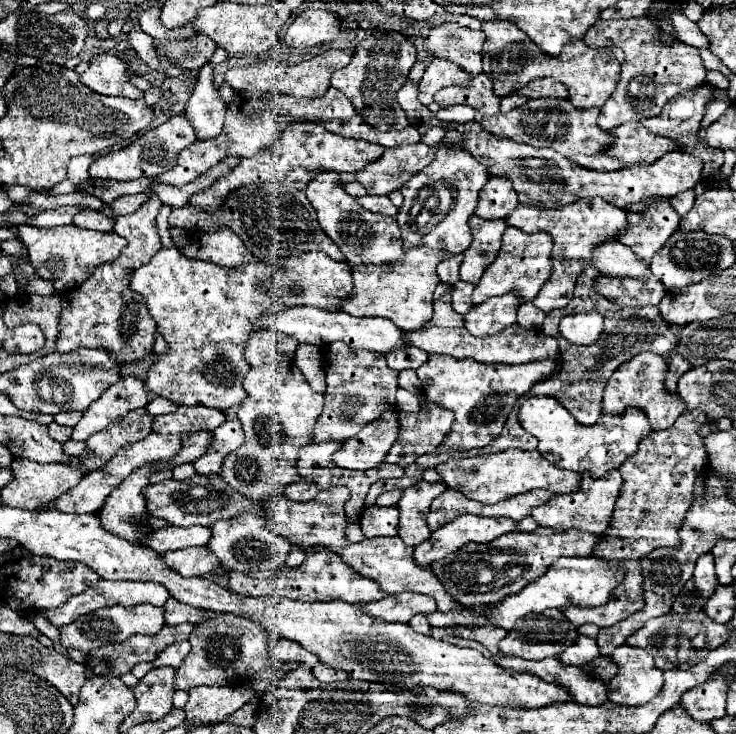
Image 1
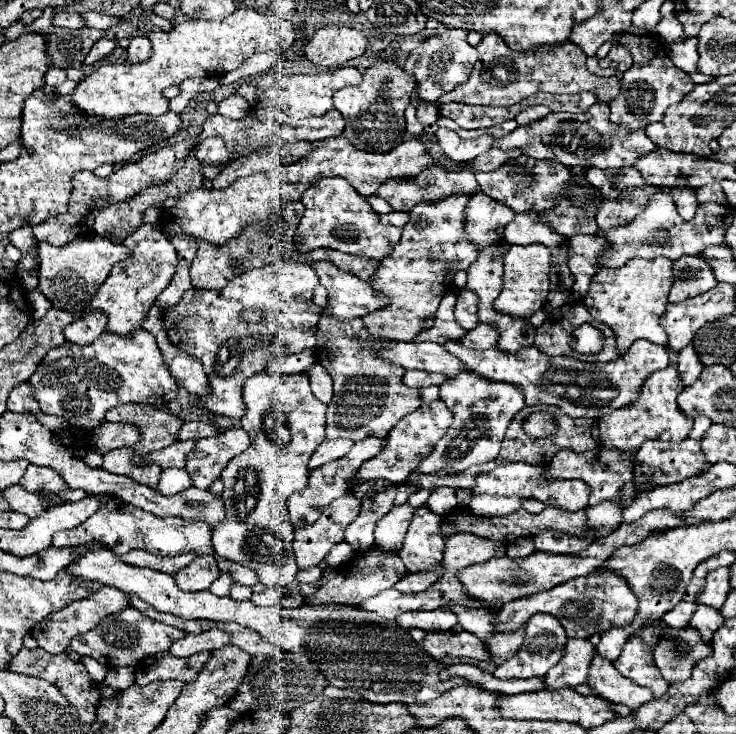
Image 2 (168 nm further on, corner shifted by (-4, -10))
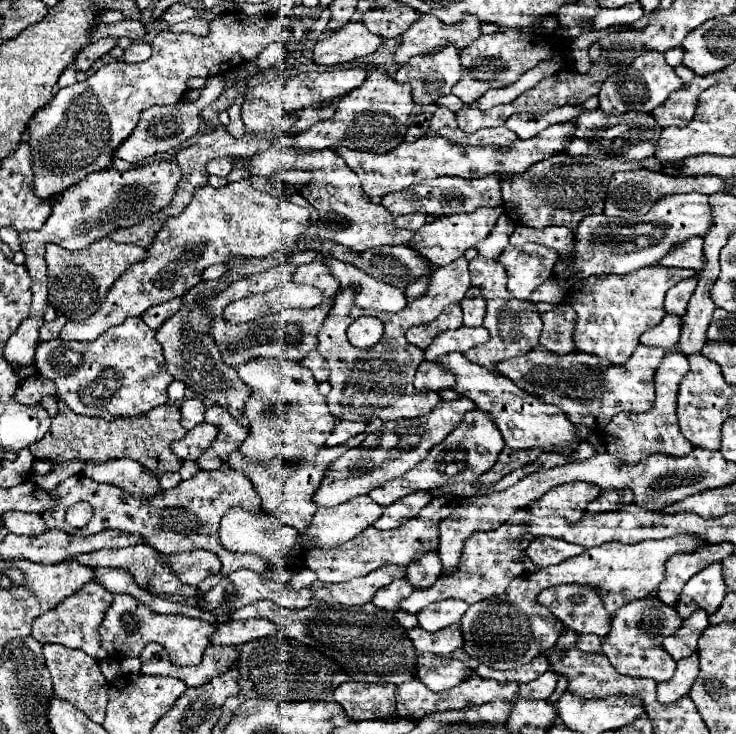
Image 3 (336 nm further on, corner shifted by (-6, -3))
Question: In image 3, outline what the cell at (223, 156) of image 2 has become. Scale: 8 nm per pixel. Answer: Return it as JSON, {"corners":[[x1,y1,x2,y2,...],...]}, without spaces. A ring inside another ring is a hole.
{"corners":[[216,157,216,159,210,159,206,165,206,171,218,177,226,177,230,169,232,169,232,157]]}

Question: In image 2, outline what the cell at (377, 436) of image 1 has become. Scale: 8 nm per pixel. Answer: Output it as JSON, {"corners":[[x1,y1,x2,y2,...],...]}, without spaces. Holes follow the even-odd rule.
{"corners":[[370,436,370,438,366,438,366,440,356,442,346,456,342,456,342,458,338,458,338,460,332,460,330,464,324,464,324,466,316,468,314,472,310,472,310,478,308,478,306,488,300,490,300,492,296,492,296,494,292,494,292,496,286,500,292,526,294,526,294,528,304,528,304,526,316,522,318,516,322,514,322,510,324,510,332,500,336,500,338,496,342,496,342,494,348,492,350,476,352,476,366,460,374,458,382,448,384,448,384,440]]}

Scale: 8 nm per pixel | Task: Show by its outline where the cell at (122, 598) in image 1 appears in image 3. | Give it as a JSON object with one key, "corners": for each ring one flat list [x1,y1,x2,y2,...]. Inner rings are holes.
{"corners":[[96,581,86,583,78,593,64,599,56,609,36,617,36,621,32,625,32,637,40,643,60,643,60,645,66,645,72,649,82,649,84,653,92,655,94,659,104,659,106,651,100,647,98,627,110,605,112,605,112,593,108,589,104,589]]}

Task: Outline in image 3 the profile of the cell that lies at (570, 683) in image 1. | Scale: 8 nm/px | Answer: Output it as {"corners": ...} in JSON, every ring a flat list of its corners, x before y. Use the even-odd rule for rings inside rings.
{"corners":[[434,653,418,655,418,679,432,691,446,691,462,681,466,681,472,669,454,657,436,657]]}

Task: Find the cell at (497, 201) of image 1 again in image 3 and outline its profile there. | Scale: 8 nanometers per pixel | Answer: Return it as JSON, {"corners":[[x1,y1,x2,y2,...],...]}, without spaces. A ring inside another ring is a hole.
{"corners":[[480,207,474,213,456,213,456,215,440,217,432,223,426,223,422,229,418,229,410,241,410,247,416,249,420,255,428,257,438,267,448,265,454,259,462,257,464,251,470,249,472,245,484,241,488,237,488,233,494,229,494,225,502,213,504,213,502,207]]}

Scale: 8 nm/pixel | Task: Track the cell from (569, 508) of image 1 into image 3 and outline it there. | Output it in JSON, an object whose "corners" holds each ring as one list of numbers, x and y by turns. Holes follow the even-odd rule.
{"corners":[[534,537,526,549,526,555,536,563,538,569,558,565,580,553,584,553,582,545,574,545,558,537]]}

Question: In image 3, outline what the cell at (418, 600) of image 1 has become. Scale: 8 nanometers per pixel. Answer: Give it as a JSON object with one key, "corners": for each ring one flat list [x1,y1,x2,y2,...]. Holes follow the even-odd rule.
{"corners":[[444,599,444,601,438,601,436,605,430,605,428,609,422,609,416,617,422,629,434,633,444,627,460,623,460,617,464,615,466,609,468,605,464,605,464,601,460,599]]}

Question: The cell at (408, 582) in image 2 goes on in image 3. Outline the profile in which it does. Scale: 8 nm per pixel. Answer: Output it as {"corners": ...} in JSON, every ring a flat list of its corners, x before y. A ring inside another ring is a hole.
{"corners":[[400,577,396,581,392,581,390,585,386,585,384,589,380,589,376,593,376,599,372,601,376,607,386,609,386,611,396,611,400,607,400,601,404,597,408,597,414,591,414,587,408,583,406,577]]}

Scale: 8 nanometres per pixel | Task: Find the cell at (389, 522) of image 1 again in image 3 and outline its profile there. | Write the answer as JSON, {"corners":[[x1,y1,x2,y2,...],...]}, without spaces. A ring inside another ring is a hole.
{"corners":[[412,493,412,495,406,495,402,497,400,501,384,507,384,513,382,517,374,523,374,527,378,529,396,529,396,525,402,525,404,521,416,517,420,513,420,509,424,505,428,505,432,501,430,493]]}

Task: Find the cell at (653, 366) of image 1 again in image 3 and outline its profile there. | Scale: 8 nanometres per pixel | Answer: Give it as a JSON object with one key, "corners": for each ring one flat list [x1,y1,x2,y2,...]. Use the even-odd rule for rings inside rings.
{"corners":[[666,353,664,363,658,367,654,377,656,387,656,401,650,411,646,413,620,413,612,417,612,421,604,427,604,443,606,451,620,461,636,465,642,461,642,455,648,457,652,453,666,453,666,455,688,455,692,451,692,443,680,433,678,419,676,419,676,393,678,385,688,373,688,359,682,353]]}

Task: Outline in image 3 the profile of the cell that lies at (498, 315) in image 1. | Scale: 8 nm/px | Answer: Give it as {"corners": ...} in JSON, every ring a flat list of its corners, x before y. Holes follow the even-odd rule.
{"corners":[[462,325,460,329,454,329,454,331,448,331,448,333,440,333,440,337,436,337,436,341,432,341,432,345,424,351,426,353,426,361,436,361,436,357,440,357,444,353,452,353,452,351,466,353,468,349,486,343,488,337,490,337,490,333,482,325,476,327,476,329]]}

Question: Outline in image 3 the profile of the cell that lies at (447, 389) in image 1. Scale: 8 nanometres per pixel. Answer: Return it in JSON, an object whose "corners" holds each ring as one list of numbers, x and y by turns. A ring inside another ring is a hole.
{"corners":[[482,409,466,411,462,423,440,445,436,445,432,451,428,451,426,461,422,461,424,467,420,463,414,469,410,469,408,473,384,483,382,487,372,489,370,497,378,505,386,507,414,491,428,491,432,487,442,487,442,485,452,485,452,483,474,483,480,473,488,471,496,463,496,457,502,449,504,449,504,437,500,437,500,431,498,431,492,415]]}

